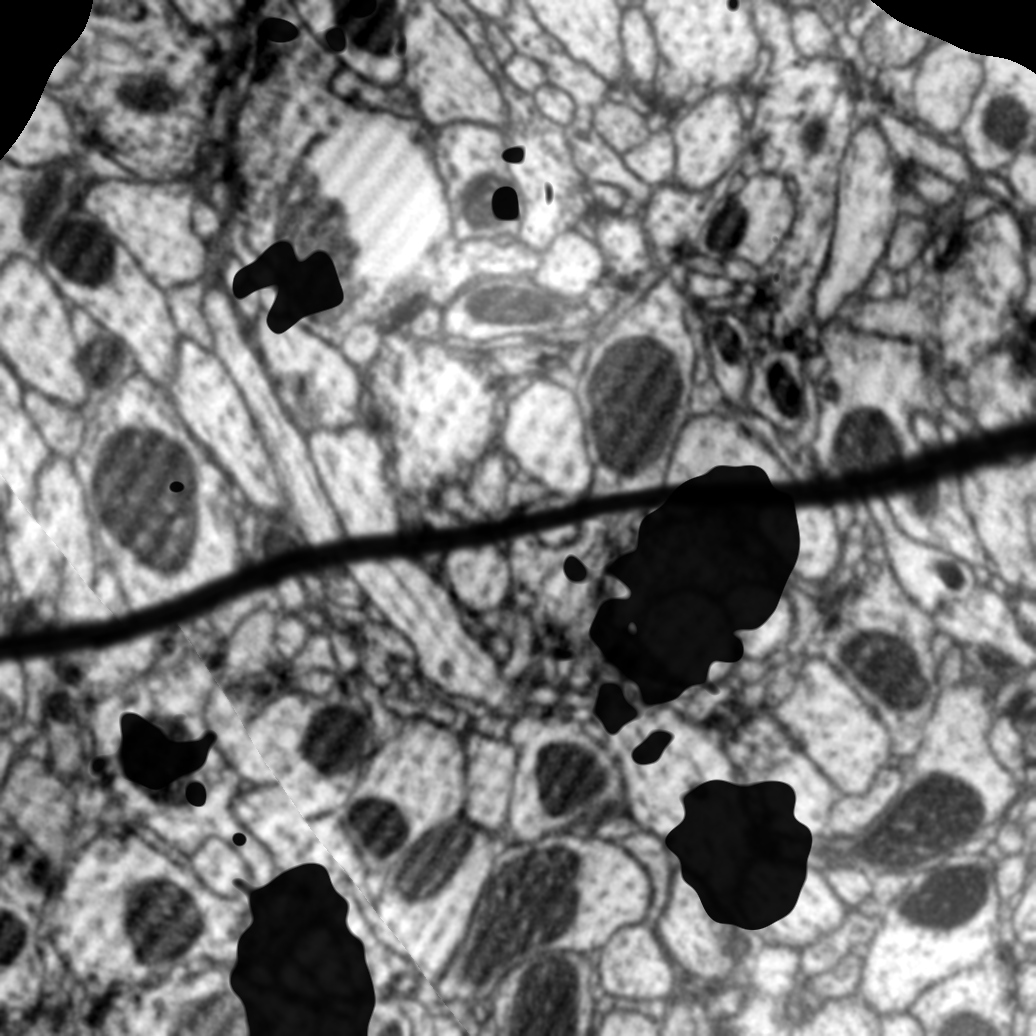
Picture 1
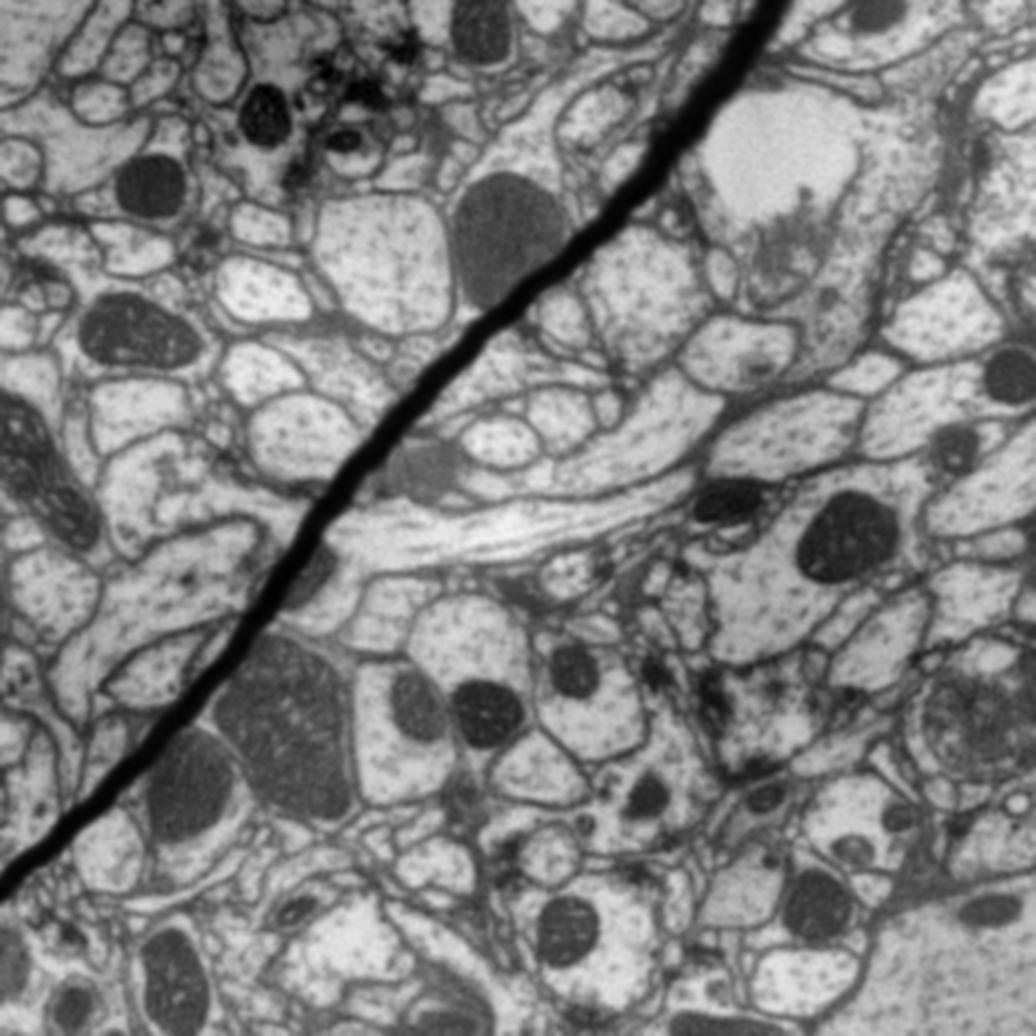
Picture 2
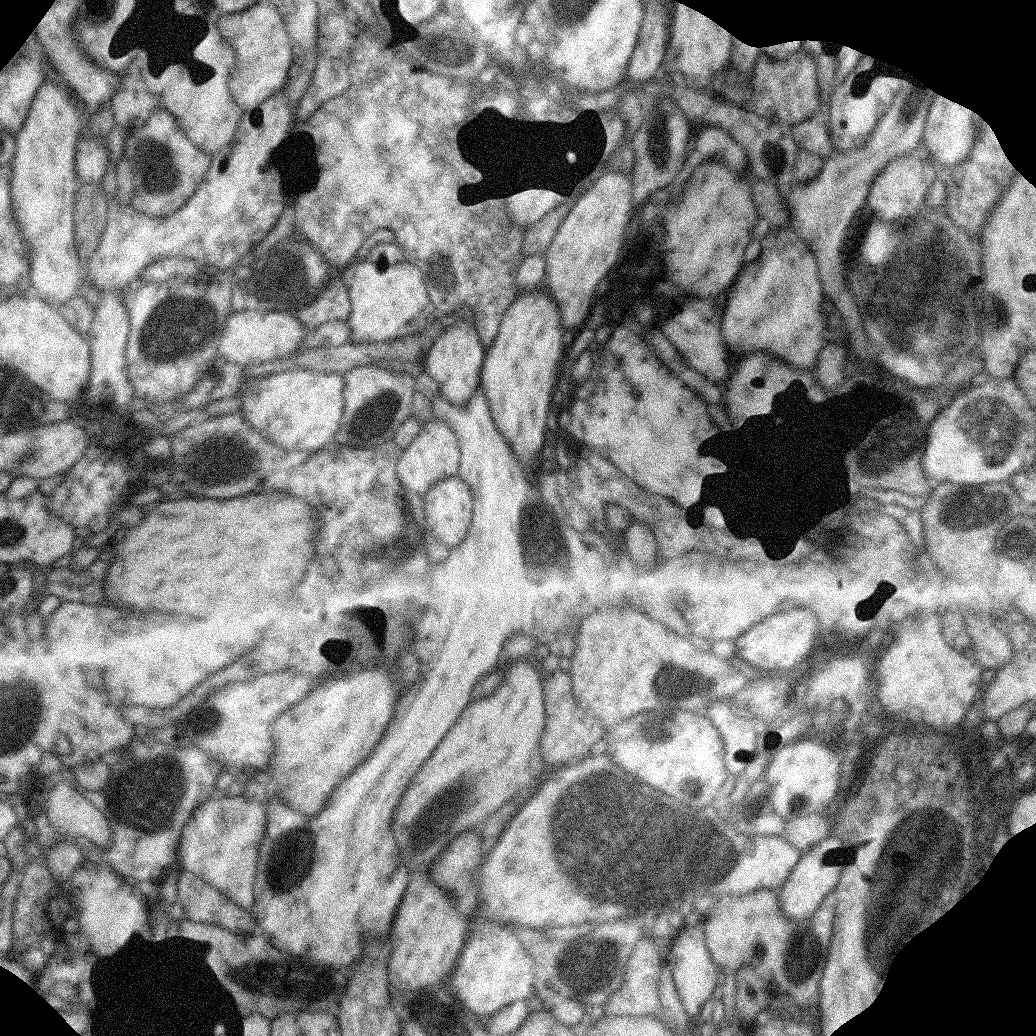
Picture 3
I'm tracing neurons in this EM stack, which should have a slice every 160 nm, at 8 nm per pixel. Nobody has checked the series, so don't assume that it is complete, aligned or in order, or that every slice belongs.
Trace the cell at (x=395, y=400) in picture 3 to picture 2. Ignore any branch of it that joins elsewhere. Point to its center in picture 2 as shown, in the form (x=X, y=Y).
(x=564, y=318)

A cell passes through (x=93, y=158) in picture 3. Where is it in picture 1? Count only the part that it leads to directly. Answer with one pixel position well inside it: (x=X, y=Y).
(x=557, y=106)

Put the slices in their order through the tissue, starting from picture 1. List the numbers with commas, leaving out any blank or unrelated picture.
1, 2, 3

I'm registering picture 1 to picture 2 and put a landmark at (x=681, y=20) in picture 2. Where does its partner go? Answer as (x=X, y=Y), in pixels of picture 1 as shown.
(x=586, y=137)

